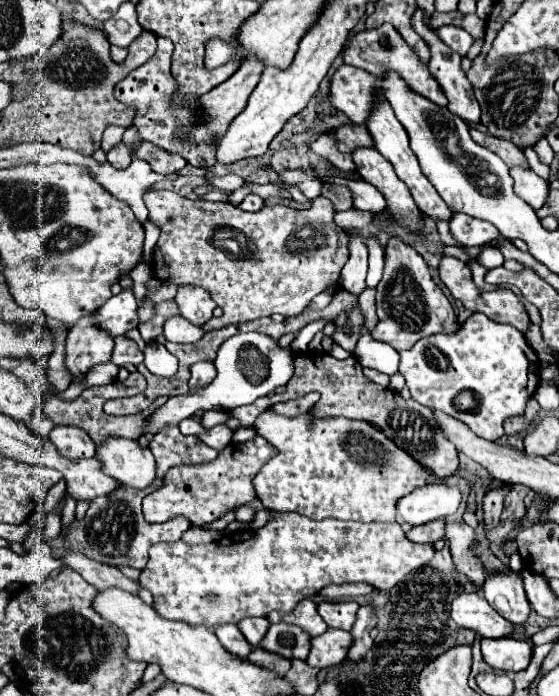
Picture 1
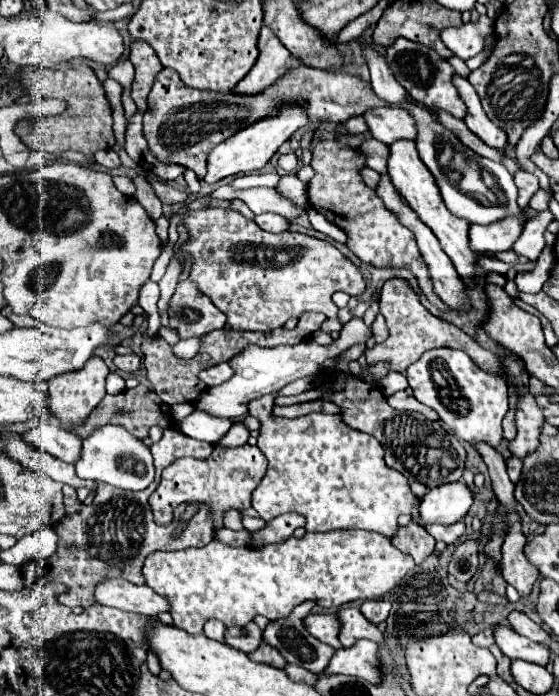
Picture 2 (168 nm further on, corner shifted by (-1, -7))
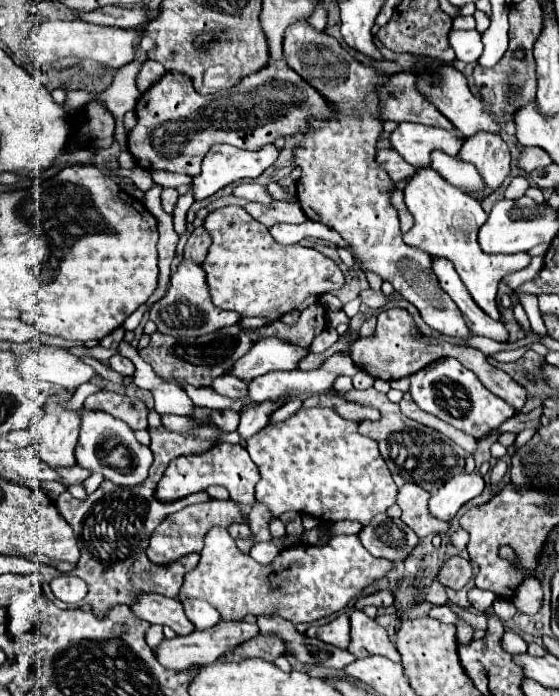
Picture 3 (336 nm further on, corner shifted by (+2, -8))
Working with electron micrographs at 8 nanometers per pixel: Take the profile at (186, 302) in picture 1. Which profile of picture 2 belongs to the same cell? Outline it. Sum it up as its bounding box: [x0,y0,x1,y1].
[169,280,225,338]

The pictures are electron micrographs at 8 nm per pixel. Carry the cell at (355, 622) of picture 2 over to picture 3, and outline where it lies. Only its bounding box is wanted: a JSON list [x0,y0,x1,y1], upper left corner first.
[348,611,400,661]

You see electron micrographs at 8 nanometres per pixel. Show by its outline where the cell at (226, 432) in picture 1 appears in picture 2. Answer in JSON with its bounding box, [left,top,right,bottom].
[217,422,249,448]

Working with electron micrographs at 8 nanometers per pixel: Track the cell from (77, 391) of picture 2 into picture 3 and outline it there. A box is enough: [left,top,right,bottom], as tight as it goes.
[36,397,80,469]

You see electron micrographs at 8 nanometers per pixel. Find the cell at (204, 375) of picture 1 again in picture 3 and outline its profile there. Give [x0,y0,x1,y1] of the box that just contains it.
[230,337,310,381]

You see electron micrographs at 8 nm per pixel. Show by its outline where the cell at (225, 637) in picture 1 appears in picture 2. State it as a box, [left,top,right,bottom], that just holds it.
[205,620,225,642]

